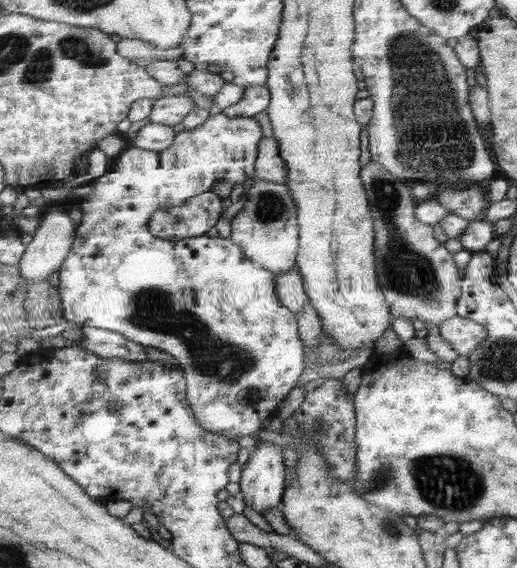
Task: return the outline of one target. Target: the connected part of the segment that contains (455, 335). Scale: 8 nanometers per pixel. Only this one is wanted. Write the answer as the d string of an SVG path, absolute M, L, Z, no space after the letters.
M459 315L445 320L439 326L439 332L457 354L463 356L473 354L473 350L477 350L477 346L481 346L483 340L487 340L489 336L485 325Z

